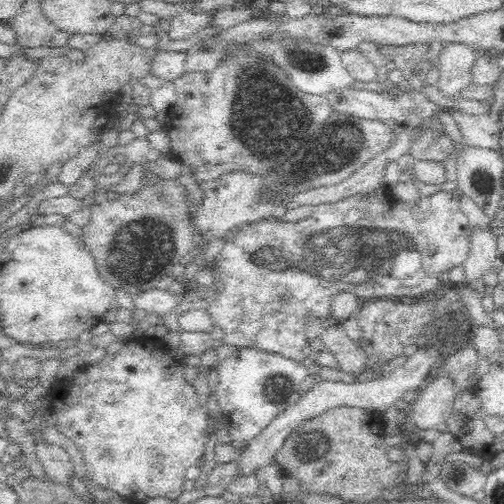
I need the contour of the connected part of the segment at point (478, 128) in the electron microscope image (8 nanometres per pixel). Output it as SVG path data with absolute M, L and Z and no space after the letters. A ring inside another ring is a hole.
M454 110L452 118L459 127L465 146L498 149L500 145L501 126L492 112L472 114Z

